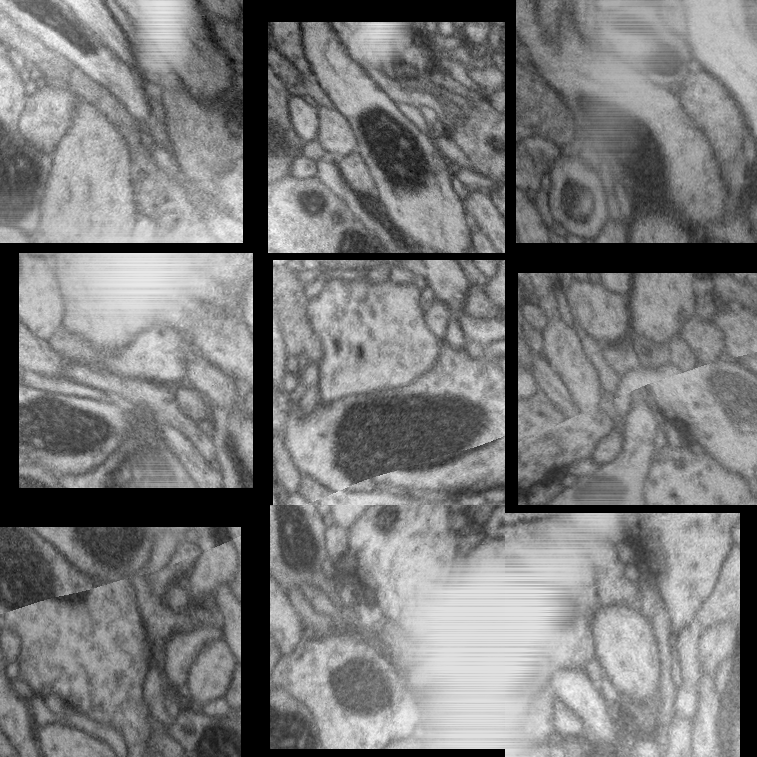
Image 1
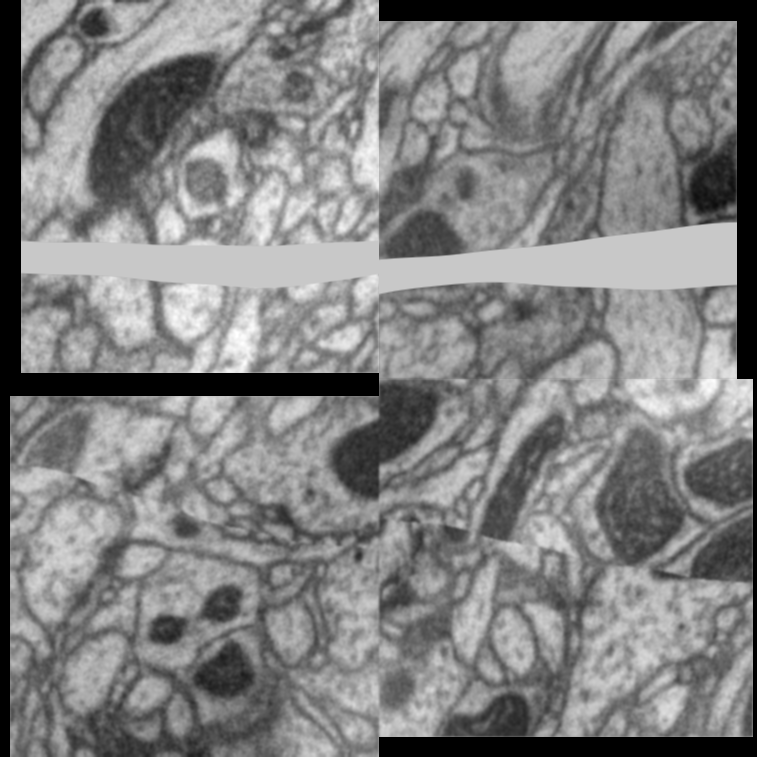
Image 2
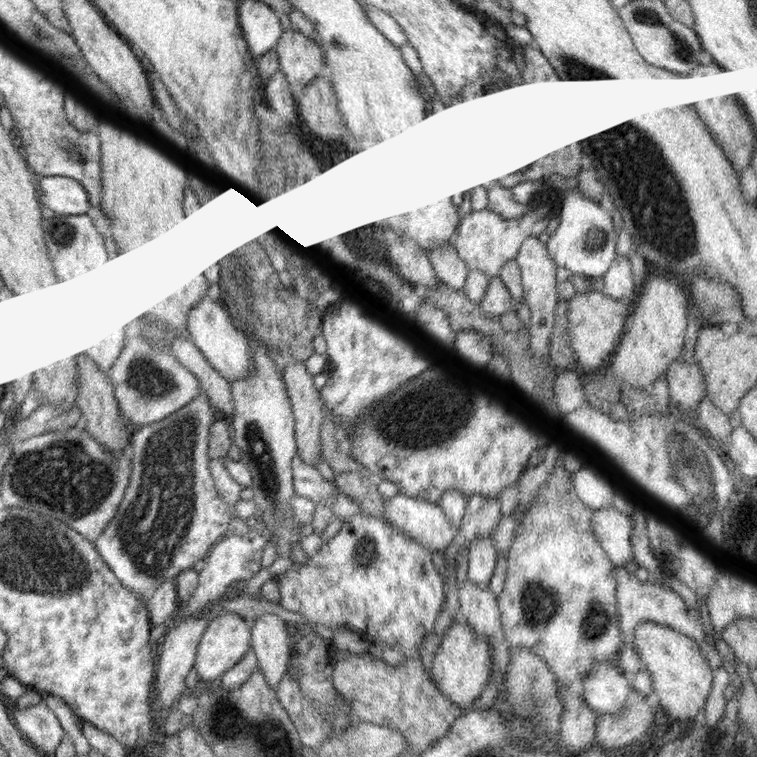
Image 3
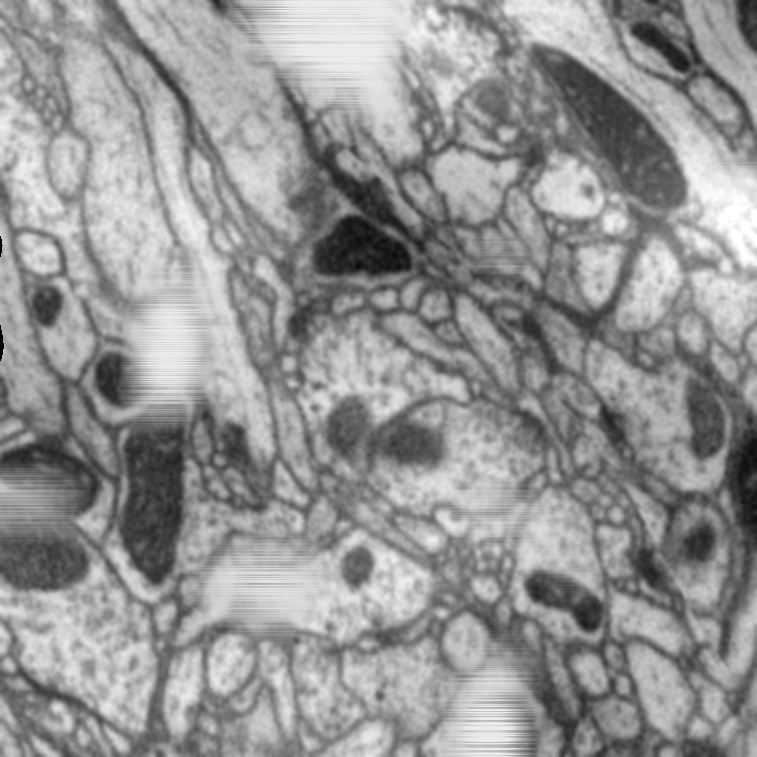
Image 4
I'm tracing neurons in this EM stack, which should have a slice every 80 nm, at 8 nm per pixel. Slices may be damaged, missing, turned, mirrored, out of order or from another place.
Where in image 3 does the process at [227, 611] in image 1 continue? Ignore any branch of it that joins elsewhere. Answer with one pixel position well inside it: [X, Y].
[271, 641]

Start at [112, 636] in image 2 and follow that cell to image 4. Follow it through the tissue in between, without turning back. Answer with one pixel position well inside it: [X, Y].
[663, 693]

